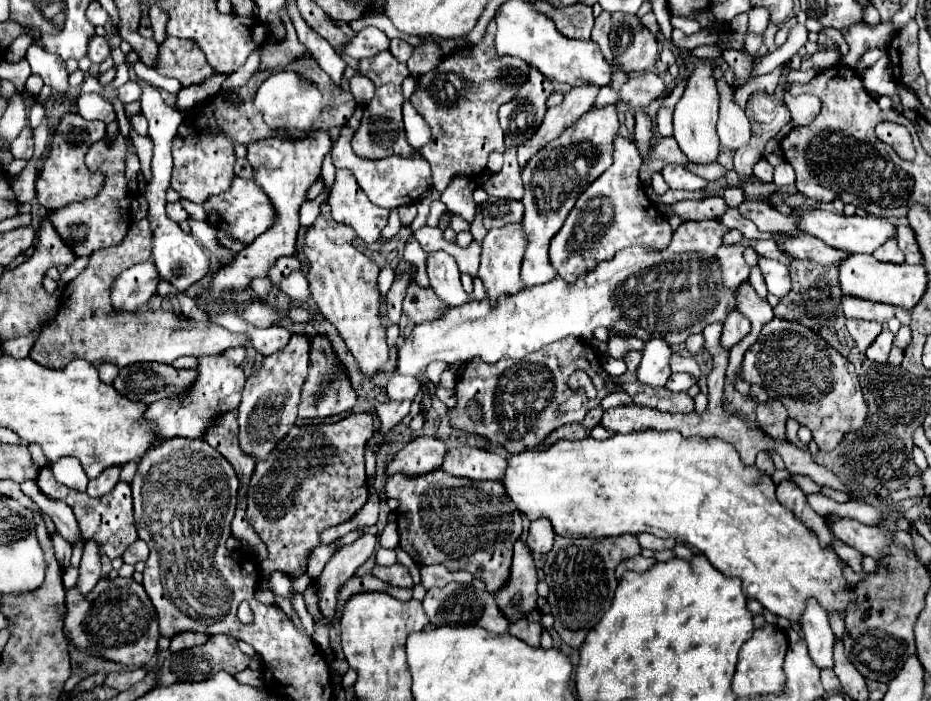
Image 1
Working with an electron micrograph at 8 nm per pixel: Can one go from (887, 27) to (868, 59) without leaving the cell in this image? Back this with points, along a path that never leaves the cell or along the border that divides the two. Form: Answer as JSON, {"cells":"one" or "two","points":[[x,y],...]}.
{"cells":"two","points":[[856,69],[856,65],[859,61],[859,58],[865,52],[867,52],[867,50],[872,50],[873,48],[886,49]]}

